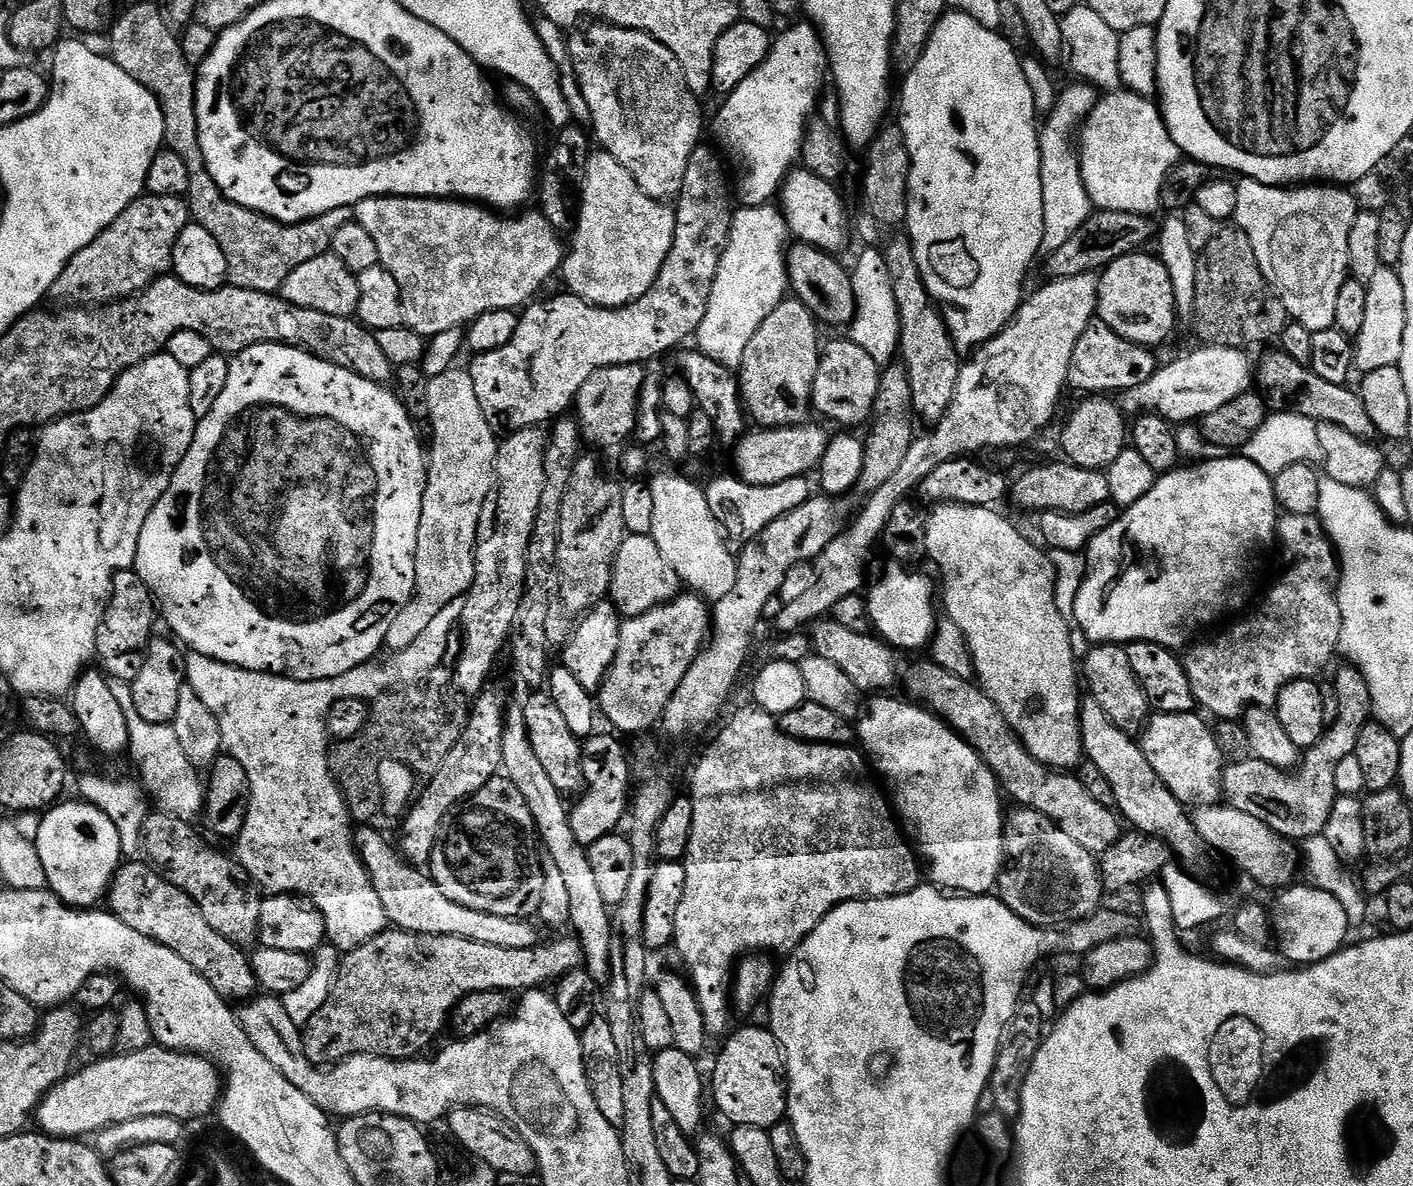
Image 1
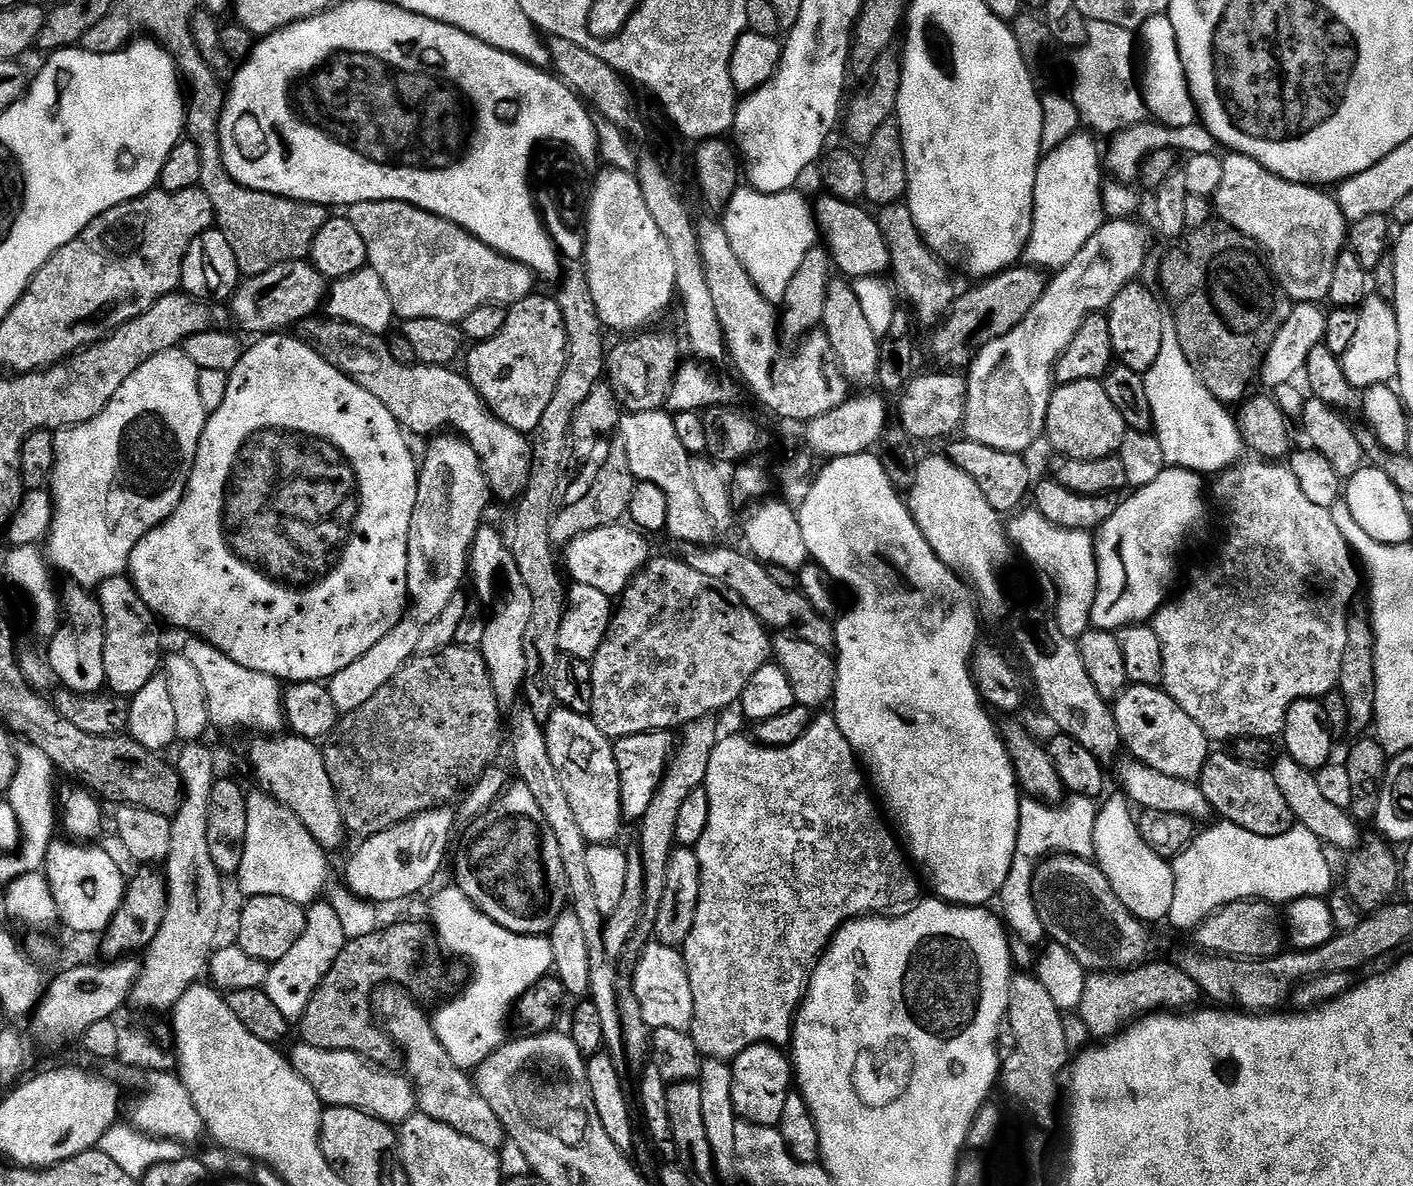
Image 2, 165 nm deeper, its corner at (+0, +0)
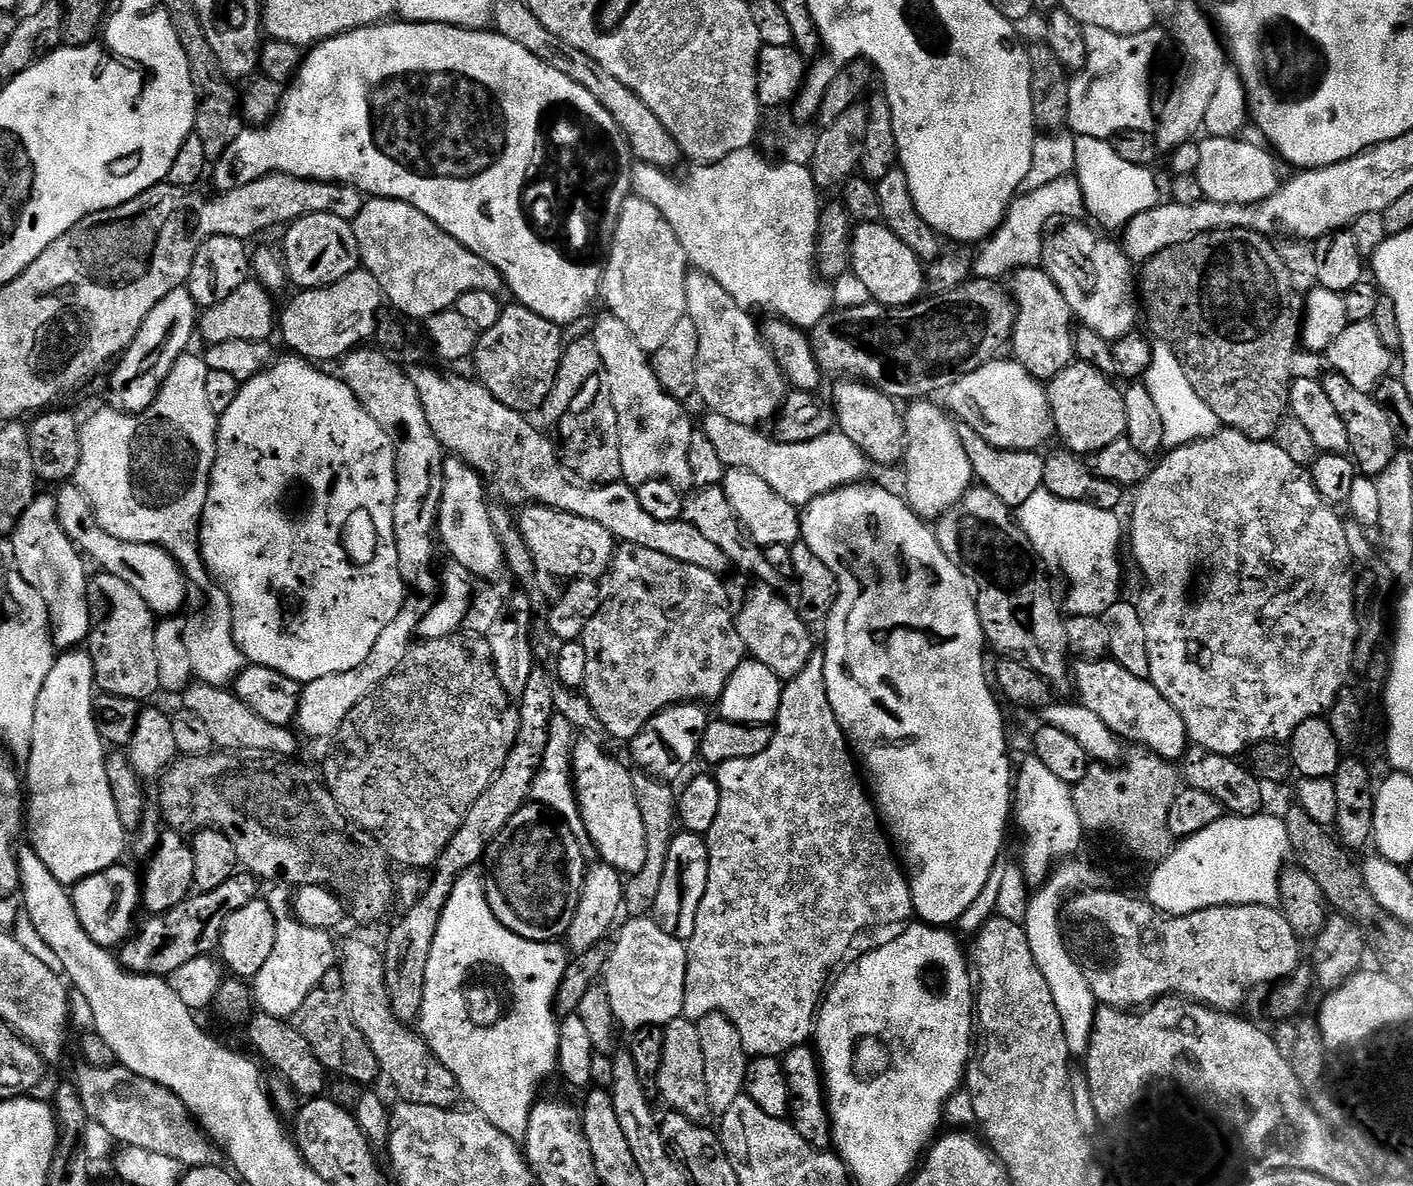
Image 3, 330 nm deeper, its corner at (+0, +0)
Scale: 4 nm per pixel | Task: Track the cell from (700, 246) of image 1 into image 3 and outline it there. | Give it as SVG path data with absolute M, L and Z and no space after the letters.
M512 302L509 308L507 305L500 313L498 326L490 326L490 330L479 333L476 341L475 375L479 383L490 390L502 406L510 406L510 410L532 414L535 408L536 411L543 409L560 369L560 332L561 325L534 314L534 310L523 304Z

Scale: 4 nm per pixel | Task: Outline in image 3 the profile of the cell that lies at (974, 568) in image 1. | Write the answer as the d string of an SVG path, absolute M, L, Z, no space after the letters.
M925 398L913 403L906 412L908 448L904 452L904 488L908 507L925 522L935 521L951 510L973 487L970 458L958 438L957 421L943 407Z

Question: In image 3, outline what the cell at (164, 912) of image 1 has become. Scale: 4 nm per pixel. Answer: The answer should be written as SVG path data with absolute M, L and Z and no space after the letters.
M260 1010L248 1020L246 1029L248 1029L248 1040L252 1043L251 1051L265 1065L268 1063L297 1097L320 1098L325 1095L324 1087L327 1086L328 1080L330 1081L330 1073L322 1066L322 1062L318 1062L318 1054L310 1050L310 1042L306 1042L302 1034L298 1034L298 1030L291 1022Z

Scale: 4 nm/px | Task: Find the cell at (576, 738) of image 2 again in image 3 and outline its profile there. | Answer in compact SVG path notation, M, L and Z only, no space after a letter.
M580 738L573 743L572 746L572 783L576 789L576 800L580 803L580 813L582 814L582 822L586 822L586 830L592 839L592 847L598 853L600 851L599 859L603 863L610 865L612 868L618 869L622 874L631 874L642 870L642 866L646 863L646 826L642 824L642 814L638 811L638 798L634 798L634 782L632 781L632 772L627 763L619 764L606 749L600 744L595 744L595 739Z

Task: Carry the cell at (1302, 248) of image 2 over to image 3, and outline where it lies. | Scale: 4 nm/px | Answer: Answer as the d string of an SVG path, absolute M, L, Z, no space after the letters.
M1212 136L1201 139L1199 146L1202 154L1196 177L1198 182L1202 182L1205 200L1219 204L1261 204L1282 187L1282 179L1276 173L1277 161L1267 147L1264 149L1256 144L1247 144L1244 138Z

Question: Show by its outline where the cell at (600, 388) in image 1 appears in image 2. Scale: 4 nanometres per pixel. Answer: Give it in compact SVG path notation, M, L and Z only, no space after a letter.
M644 330L629 335L606 352L606 380L612 393L629 413L658 412L667 405L676 370L682 363L680 344L668 332Z

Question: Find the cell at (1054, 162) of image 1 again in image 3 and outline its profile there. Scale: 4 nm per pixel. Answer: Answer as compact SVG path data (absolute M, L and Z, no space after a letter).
M1075 175L1058 178L1048 186L1025 196L1017 195L1008 213L995 233L983 241L980 253L975 253L972 271L975 279L1003 281L1020 268L1035 268L1043 258L1044 241L1049 231L1048 223L1061 216L1064 222L1080 222L1085 219L1086 211L1082 186Z

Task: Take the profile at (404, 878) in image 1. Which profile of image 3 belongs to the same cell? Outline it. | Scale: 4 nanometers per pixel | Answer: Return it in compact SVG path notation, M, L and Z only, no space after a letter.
M193 682L184 689L182 699L184 699L183 708L202 718L202 722L210 730L210 738L217 749L247 750L252 754L275 754L289 758L297 755L297 733L291 727L274 726L274 722L258 718L258 714L254 714L254 710L250 710L250 706L246 706L236 697L235 691L227 687L216 688L213 684Z

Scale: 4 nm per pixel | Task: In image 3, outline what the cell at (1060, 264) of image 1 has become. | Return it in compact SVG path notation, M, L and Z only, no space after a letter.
M969 279L967 283L957 286L956 289L950 290L944 296L939 298L921 298L914 304L908 305L906 308L887 308L884 304L871 302L862 306L854 306L853 308L839 308L828 313L826 318L822 318L822 322L818 322L810 330L810 339L812 341L812 349L814 350L814 358L818 362L821 373L840 372L841 377L855 378L865 381L877 388L879 392L884 392L891 396L897 402L919 402L925 398L935 397L935 392L943 393L951 384L958 382L966 374L970 374L974 370L978 370L978 366L982 366L986 362L997 359L1001 355L1000 352L1005 351L1006 345L1012 339L1012 331L1014 330L1014 322L1016 321L1016 302L1012 299L1011 291L1003 283L994 280L978 280Z

